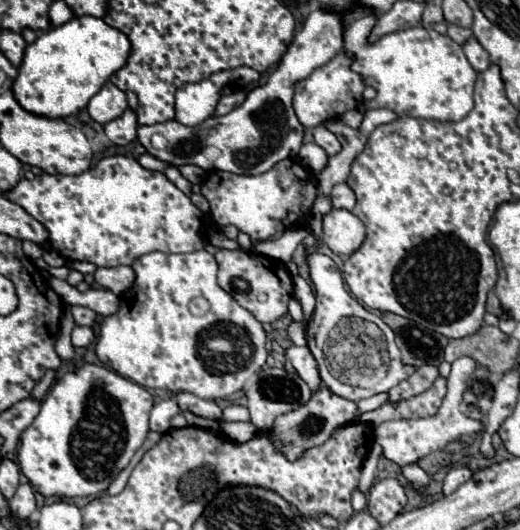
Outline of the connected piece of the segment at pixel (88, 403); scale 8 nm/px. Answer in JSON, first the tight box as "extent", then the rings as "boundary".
{"extent":[18,365,154,497],"boundary":[[[84,365],[58,379],[42,399],[42,407],[32,425],[20,435],[18,465],[32,489],[44,497],[90,497],[100,495],[130,463],[148,435],[148,415],[154,407],[150,391],[102,365]]]}

